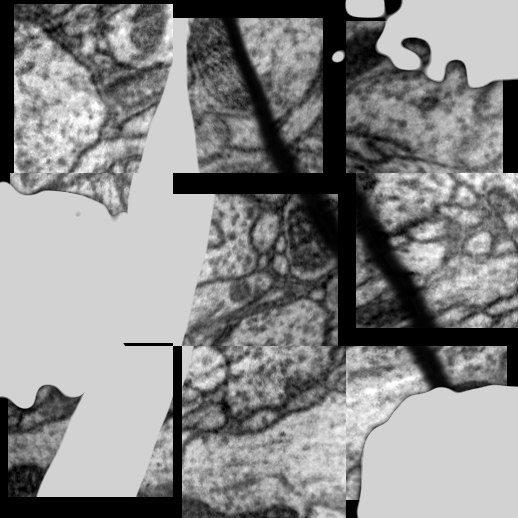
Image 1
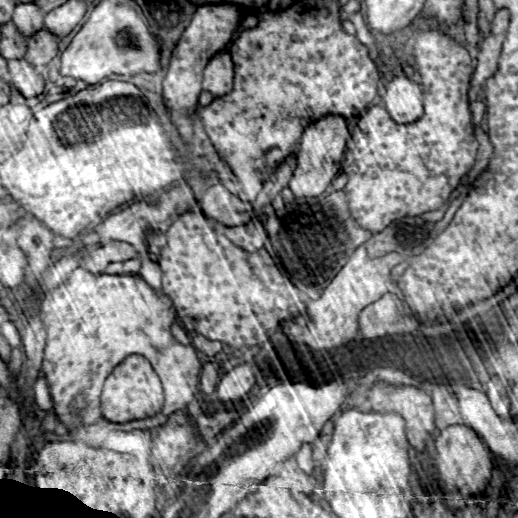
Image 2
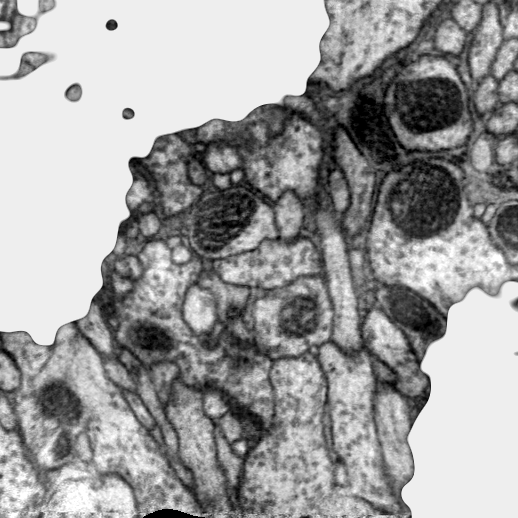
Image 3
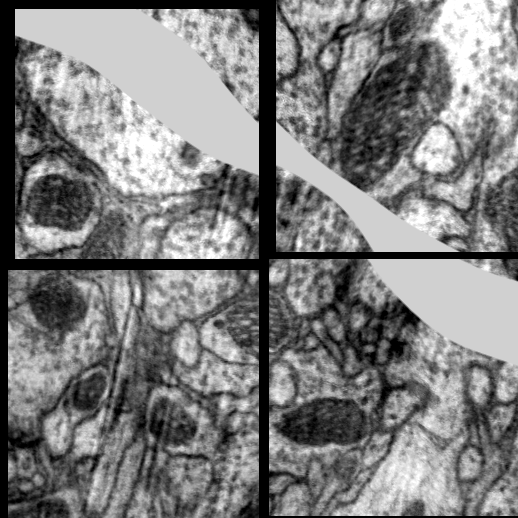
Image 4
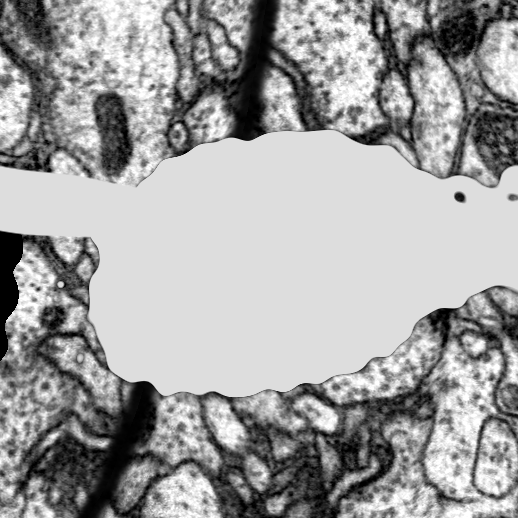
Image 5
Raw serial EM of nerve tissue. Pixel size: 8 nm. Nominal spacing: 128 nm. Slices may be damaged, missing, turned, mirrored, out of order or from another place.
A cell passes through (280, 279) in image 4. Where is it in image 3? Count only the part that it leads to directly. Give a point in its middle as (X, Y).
(197, 172)

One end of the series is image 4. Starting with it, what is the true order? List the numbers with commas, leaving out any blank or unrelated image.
4, 3, 1, 5, 2

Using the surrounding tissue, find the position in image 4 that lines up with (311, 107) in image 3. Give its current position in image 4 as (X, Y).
(173, 211)

